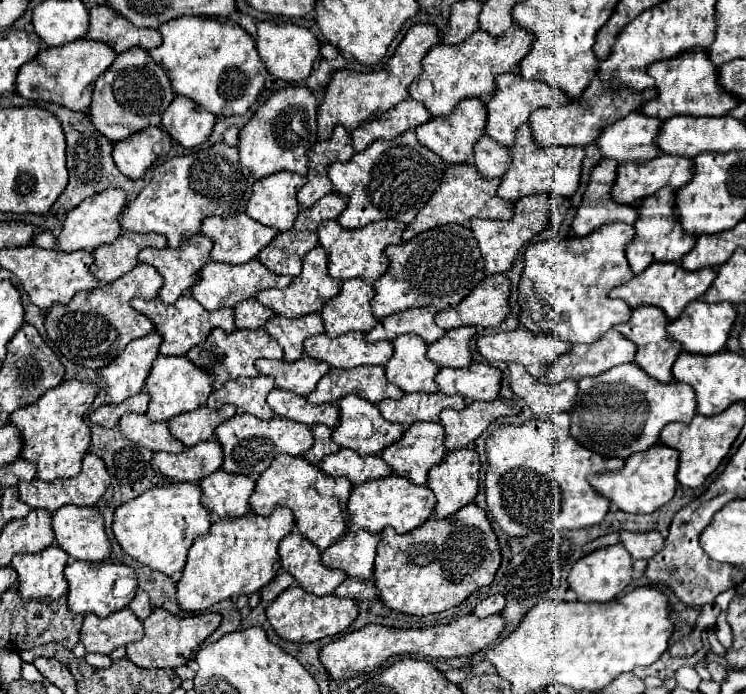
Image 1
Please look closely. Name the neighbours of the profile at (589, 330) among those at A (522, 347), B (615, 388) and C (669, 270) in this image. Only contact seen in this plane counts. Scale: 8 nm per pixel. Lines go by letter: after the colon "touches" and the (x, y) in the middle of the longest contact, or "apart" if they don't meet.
A: touches (547, 334)
B: apart
C: touches (620, 298)

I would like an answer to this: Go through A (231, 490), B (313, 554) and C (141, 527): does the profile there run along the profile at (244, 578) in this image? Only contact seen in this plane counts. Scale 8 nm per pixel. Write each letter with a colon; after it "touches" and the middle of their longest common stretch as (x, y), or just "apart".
A: touches (232, 517)
B: touches (278, 548)
C: touches (192, 544)

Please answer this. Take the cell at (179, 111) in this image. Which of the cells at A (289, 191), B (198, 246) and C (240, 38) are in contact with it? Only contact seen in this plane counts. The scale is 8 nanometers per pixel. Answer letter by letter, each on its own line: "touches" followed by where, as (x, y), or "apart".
A: apart
B: apart
C: touches (198, 104)

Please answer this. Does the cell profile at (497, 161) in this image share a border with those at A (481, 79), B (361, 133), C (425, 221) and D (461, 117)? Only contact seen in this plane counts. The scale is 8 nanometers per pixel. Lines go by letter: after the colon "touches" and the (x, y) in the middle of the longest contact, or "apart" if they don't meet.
A: apart
B: apart
C: touches (481, 175)
D: touches (474, 146)

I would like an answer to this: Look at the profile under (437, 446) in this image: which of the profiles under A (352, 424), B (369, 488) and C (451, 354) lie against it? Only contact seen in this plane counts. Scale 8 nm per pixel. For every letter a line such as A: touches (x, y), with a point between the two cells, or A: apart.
A: touches (394, 442)
B: touches (408, 479)
C: apart

